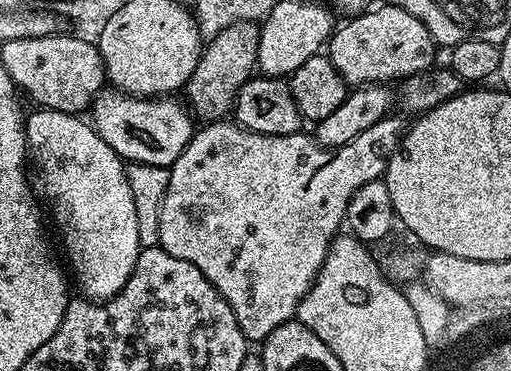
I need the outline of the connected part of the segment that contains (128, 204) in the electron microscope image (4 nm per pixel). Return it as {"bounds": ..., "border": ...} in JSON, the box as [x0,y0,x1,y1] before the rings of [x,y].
{"bounds":[25,107,141,301],"border":[[[42,107],[34,111],[36,113],[28,112],[25,120],[29,165],[37,182],[38,196],[47,200],[47,205],[63,232],[63,245],[71,260],[70,272],[73,274],[74,284],[76,281],[83,292],[80,294],[88,301],[108,301],[110,297],[118,295],[121,287],[125,287],[129,275],[133,275],[133,267],[141,248],[137,239],[137,207],[133,203],[133,191],[129,188],[127,165],[117,155],[117,151],[113,151],[113,147],[109,147],[109,143],[101,139],[90,120],[73,113]]]}

